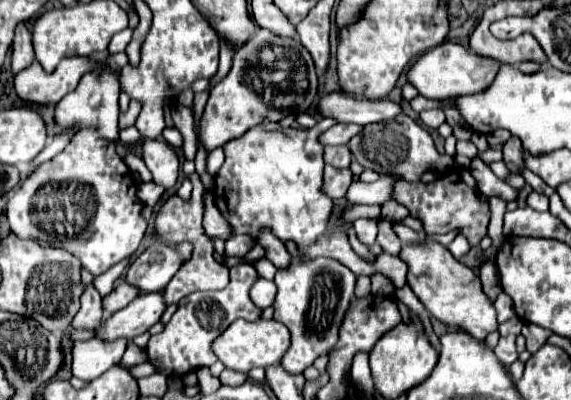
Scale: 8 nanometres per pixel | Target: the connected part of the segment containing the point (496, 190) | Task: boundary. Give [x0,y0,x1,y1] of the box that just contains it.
[471,159,519,203]

